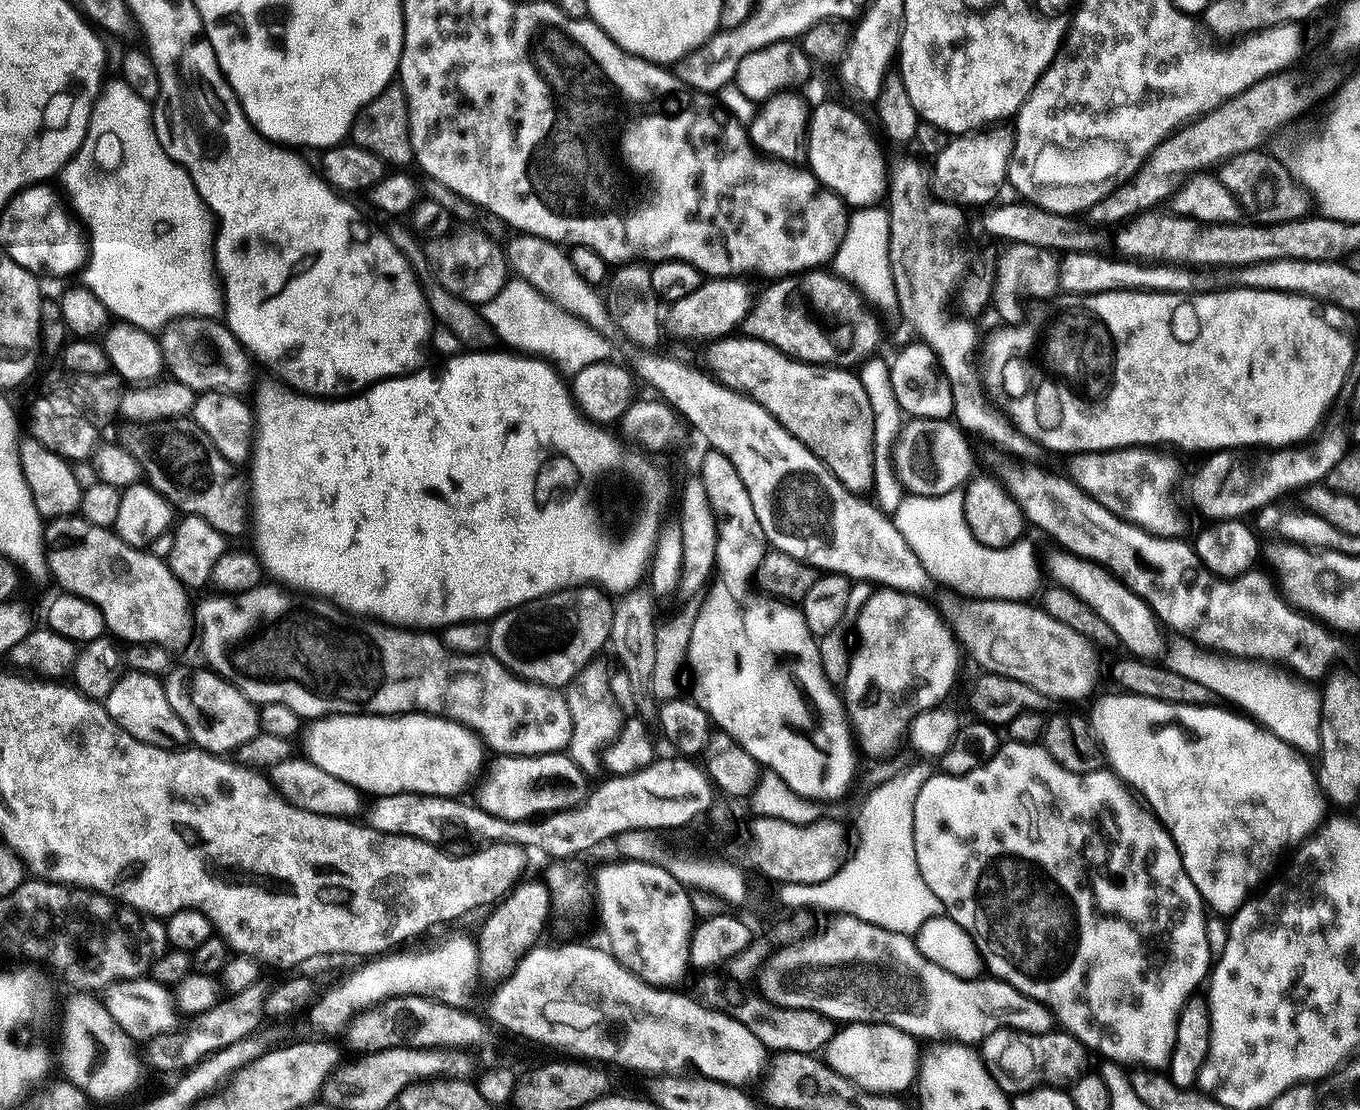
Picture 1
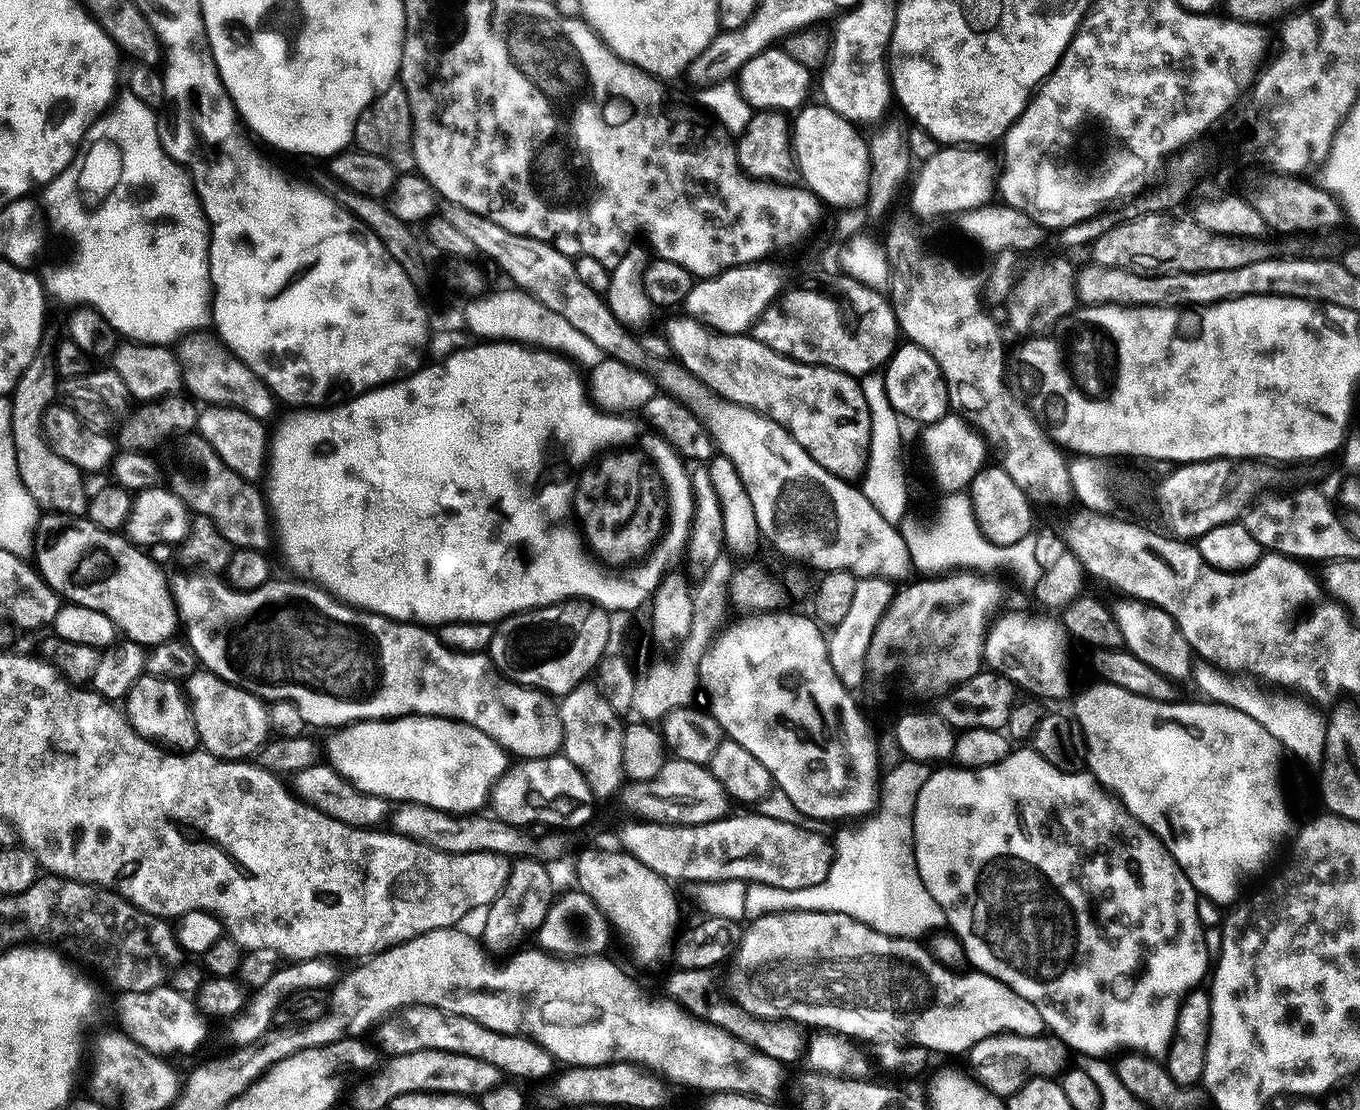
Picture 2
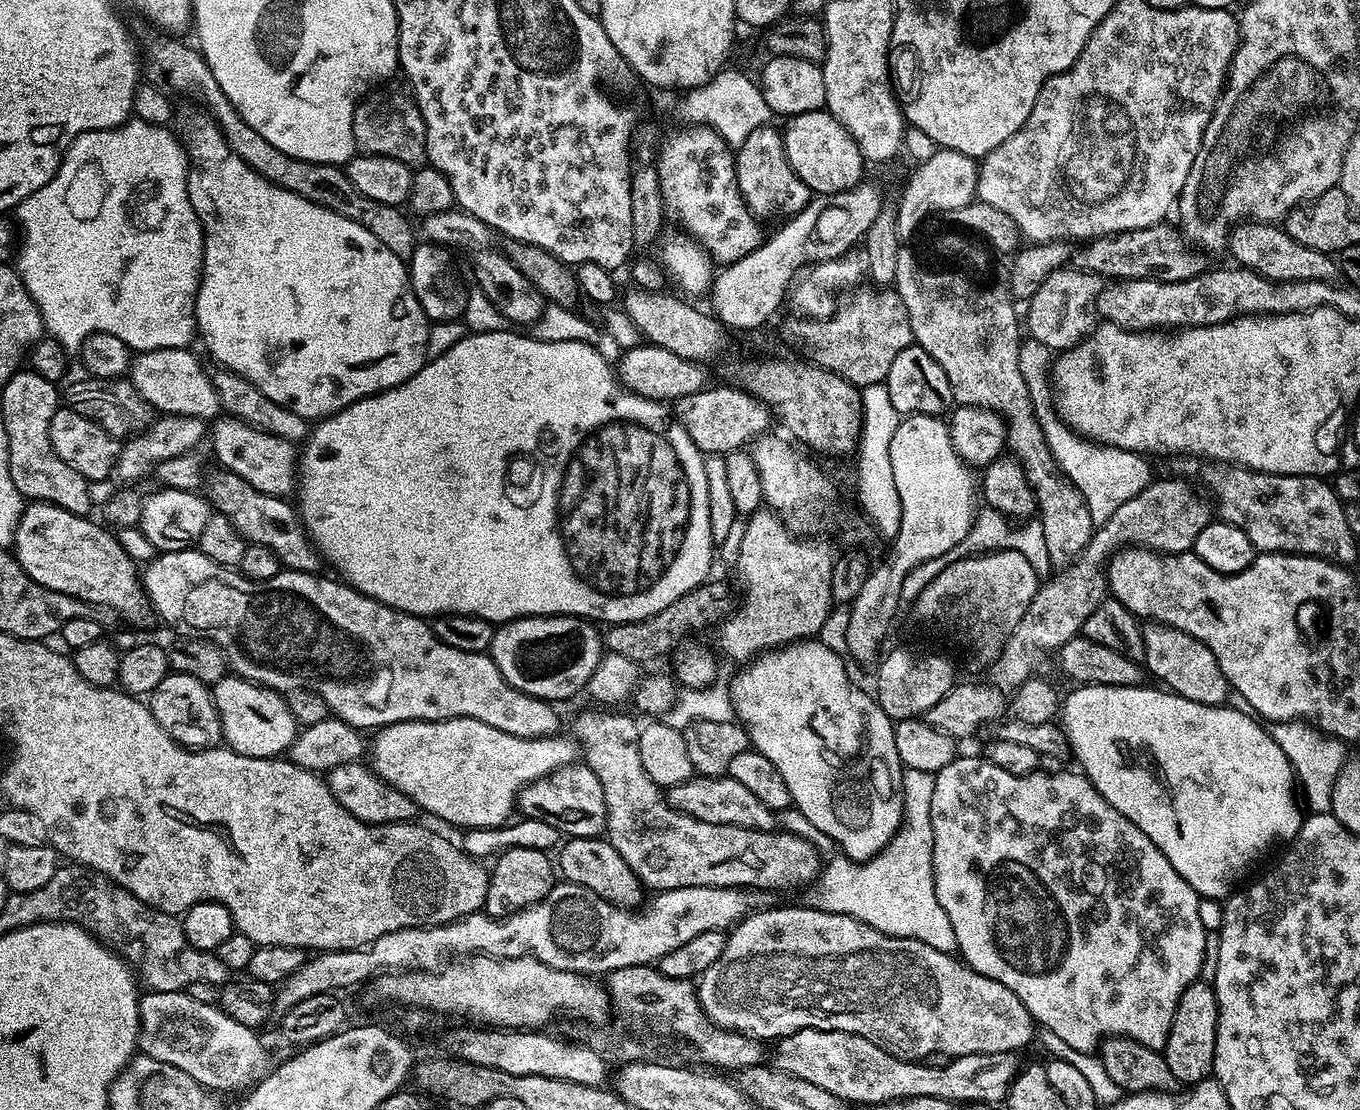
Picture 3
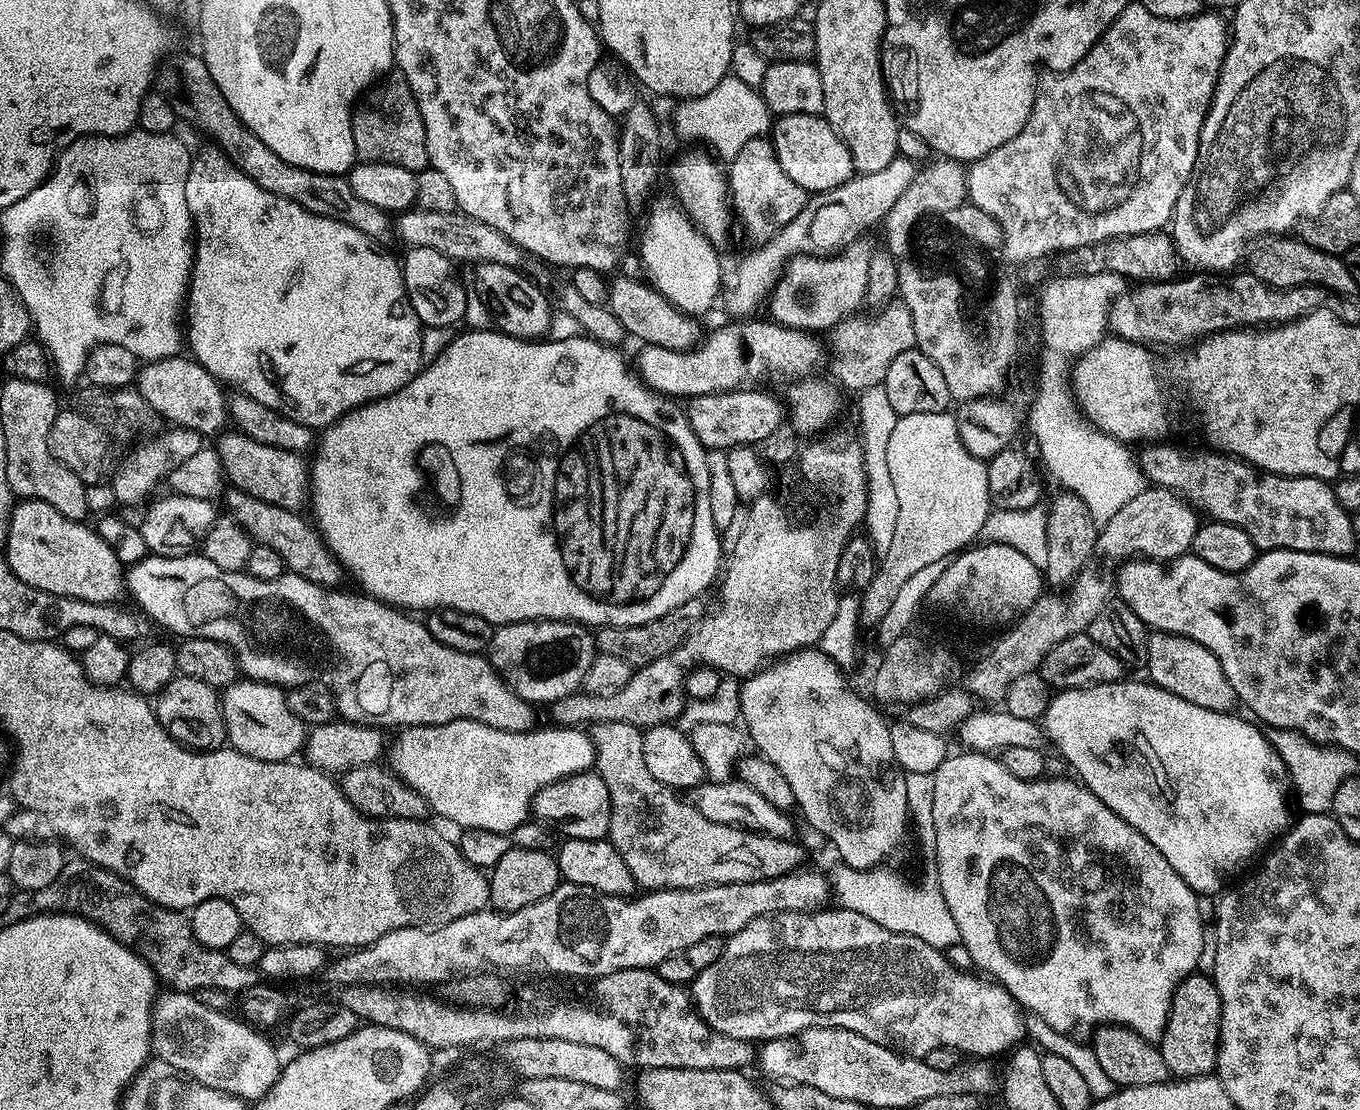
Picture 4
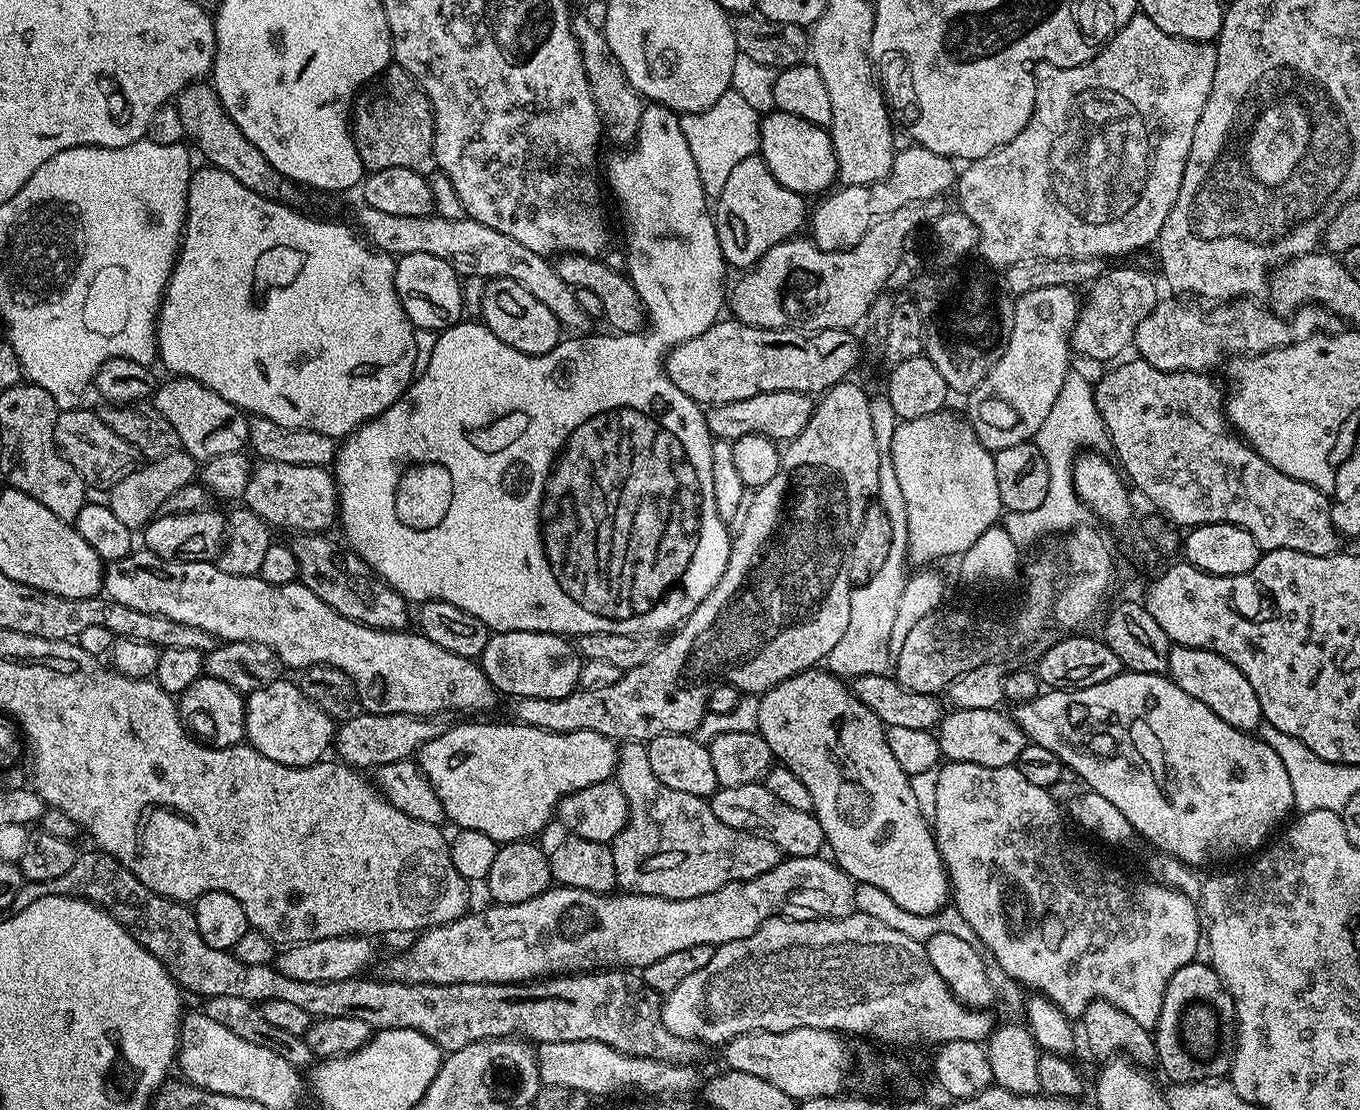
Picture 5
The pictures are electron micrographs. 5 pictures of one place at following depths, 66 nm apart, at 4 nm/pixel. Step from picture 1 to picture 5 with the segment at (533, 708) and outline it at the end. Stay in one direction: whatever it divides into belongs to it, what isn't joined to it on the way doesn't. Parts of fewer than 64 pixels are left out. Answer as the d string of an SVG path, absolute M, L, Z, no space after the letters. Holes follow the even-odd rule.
M133 550L128 556L107 565L103 591L107 599L122 602L122 606L134 606L134 610L162 614L174 618L174 622L198 626L198 630L214 634L221 642L255 644L277 658L285 669L303 670L315 664L334 666L356 683L356 697L366 712L436 718L439 712L484 712L494 707L498 699L496 687L486 678L476 660L450 654L450 650L442 650L442 646L430 642L430 638L421 636L416 630L371 628L348 620L338 614L338 610L326 606L314 590L299 582L271 584L260 575L222 574L220 567L208 560L163 560L153 552Z

